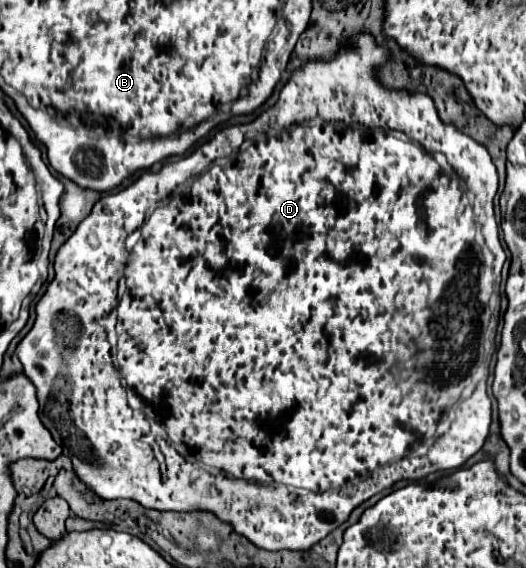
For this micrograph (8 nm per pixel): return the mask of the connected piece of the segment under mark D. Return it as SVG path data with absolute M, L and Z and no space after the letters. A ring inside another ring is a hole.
M360 31L360 33L354 33L354 35L350 35L350 37L348 37L348 39L344 39L344 41L342 41L342 45L340 45L340 47L338 47L338 51L336 51L336 55L334 55L334 57L332 57L332 59L330 59L330 61L326 61L326 59L310 59L310 61L306 61L306 63L302 63L302 65L300 65L300 67L298 67L298 69L296 69L296 71L294 71L294 73L292 73L292 77L290 77L290 81L288 81L288 83L286 83L286 85L284 85L284 89L282 89L282 91L280 91L280 97L278 97L278 101L276 101L276 105L274 105L274 107L270 107L270 109L266 109L266 111L262 111L262 113L260 113L260 115L258 115L258 119L254 119L254 121L252 121L252 123L246 123L246 125L232 125L232 127L226 127L226 129L222 129L222 131L218 131L218 133L216 133L216 135L214 135L214 139L210 139L210 141L206 141L206 143L204 143L204 145L200 145L200 147L196 147L196 149L194 149L194 153L190 153L190 155L188 155L188 157L184 157L184 159L178 159L178 161L170 161L170 163L166 163L166 165L164 165L164 167L162 167L162 169L160 169L160 171L158 171L158 173L152 173L152 171L146 171L146 173L142 173L142 175L140 175L140 177L138 177L138 179L136 179L136 181L134 181L134 183L132 183L132 185L130 185L130 187L126 187L126 189L124 189L124 191L120 191L120 193L112 193L112 195L106 195L106 197L102 197L102 199L98 199L98 201L96 201L96 205L94 205L94 209L92 209L92 213L90 213L90 215L88 215L88 217L86 217L86 219L84 219L84 221L82 221L82 223L80 223L80 225L78 225L78 229L76 229L76 231L74 231L74 235L72 235L72 237L70 237L70 239L68 239L68 241L66 241L66 243L64 243L64 245L62 245L62 247L60 247L60 249L58 249L58 253L56 253L56 261L54 261L54 269L56 269L56 277L54 277L54 279L52 279L52 283L50 283L50 285L48 285L48 289L46 289L46 293L44 293L44 295L42 295L42 299L40 299L40 301L38 301L38 305L36 305L36 315L38 315L38 317L36 317L36 323L34 323L34 327L32 327L32 329L30 329L30 331L28 331L28 335L26 335L26 337L24 337L24 339L22 339L22 341L20 341L20 343L18 343L18 347L16 347L16 355L18 355L18 359L20 359L20 363L22 363L22 365L24 365L24 373L26 373L26 375L28 375L28 377L30 377L30 381L32 381L32 383L34 383L34 385L36 385L36 389L38 389L38 401L40 401L40 419L42 419L42 423L44 423L44 427L46 427L46 429L48 429L48 431L50 431L50 433L52 433L52 435L54 435L54 439L56 439L56 441L58 441L58 443L62 443L62 449L64 449L64 453L66 453L66 455L68 455L68 457L70 457L70 459L72 459L72 465L74 465L74 471L76 471L76 475L78 475L78 479L80 479L80 481L82 481L82 483L84 483L84 485L86 485L86 487L90 487L90 489L92 489L92 491L94 491L94 493L96 493L96 495L98 495L98 497L102 497L102 499L134 499L134 501L138 501L138 503L140 503L140 505L142 505L142 507L146 507L146 509L158 509L158 511L194 511L194 509L206 509L206 511L212 511L212 513L216 513L216 515L218 515L218 519L222 519L222 521L228 521L228 523L232 523L232 525L234 525L234 529L236 529L236 531L238 531L238 533L240 533L240 535L244 535L244 537L246 537L246 539L250 539L250 541L252 541L252 543L254 543L254 545L256 545L256 547L260 547L260 549L266 549L266 551L282 551L282 549L298 549L298 551L306 551L306 549L310 549L310 547L312 547L312 545L314 545L314 543L318 543L318 541L320 541L320 539L324 539L324 537L326 537L326 535L328 535L328 533L330 533L330 531L334 531L334 529L336 529L336 527L338 527L338 525L342 525L342 523L344 523L344 521L346 521L346 519L348 519L348 515L350 515L350 513L352 513L352 509L354 509L354 507L358 507L358 505L360 505L360 503L364 503L364 501L366 501L366 499L370 499L370 497L372 497L372 495L376 495L376 493L380 493L380 491L384 491L384 489L388 489L388 487L392 487L392 483L396 483L396 481L400 481L400 480L403 480L403 479L405 479L405 480L413 480L413 481L417 481L417 480L421 480L421 479L422 479L422 477L426 477L426 475L428 475L428 473L434 473L434 471L440 471L440 469L458 469L458 468L460 468L460 467L462 467L462 465L464 465L464 463L466 463L466 461L468 461L468 459L470 459L470 457L472 457L472 455L474 455L474 453L478 453L478 451L480 451L480 449L482 449L482 445L484 445L484 441L486 441L486 437L488 437L488 429L490 429L490 397L489 397L489 396L488 396L488 393L487 393L487 379L488 379L488 373L489 373L489 372L488 372L488 366L487 366L487 364L486 364L486 367L485 367L485 368L484 368L484 366L485 366L485 364L484 364L484 365L483 365L483 366L480 366L480 364L476 364L476 363L488 363L488 357L486 357L486 349L484 349L484 341L482 341L482 335L484 335L484 331L486 331L486 325L488 325L488 323L490 323L490 319L492 319L492 317L490 317L490 315L492 315L492 311L490 311L490 305L488 305L488 301L490 301L490 293L492 293L492 291L494 291L494 281L492 281L492 285L490 285L490 275L495 275L495 278L496 278L496 282L497 282L497 283L500 283L500 280L501 280L501 271L502 271L502 265L504 265L504 259L506 259L506 253L504 253L504 249L502 249L502 245L500 245L500 233L498 233L498 223L496 223L496 219L494 219L494 203L492 203L492 201L494 201L494 195L496 195L496 191L498 191L498 175L496 175L496 167L494 167L494 163L492 163L492 157L490 157L490 153L488 153L488 149L486 149L486 147L484 147L484 145L482 145L482 143L478 143L478 141L474 141L474 139L472 139L472 137L468 137L468 135L466 135L466 133L462 133L462 131L458 131L458 127L456 127L456 125L450 125L450 123L444 123L444 121L440 121L440 117L438 117L438 111L436 111L436 107L434 107L434 101L432 101L432 99L430 99L430 95L424 95L424 93L412 93L412 91L406 91L406 89L390 89L390 87L386 87L386 85L384 85L384 83L382 83L382 81L380 81L380 79L378 79L378 71L380 71L380 69L382 69L382 67L384 67L384 65L386 65L386 63L388 63L388 61L390 61L390 57L392 57L392 55L390 55L390 49L386 49L386 47L382 47L382 45L376 45L376 39L374 39L374 35L372 35L372 33L370 33L370 31ZM144 223L148 223L148 227L150 227L150 241L152 241L152 251L150 251L150 247L146 247L146 267L144 267L144 269L146 269L146 271L144 271L144 277L136 277L136 275L134 275L134 277L128 277L128 279L132 279L132 281L126 281L126 280L125 280L125 278L124 278L124 277L122 277L122 275L124 275L124 273L126 273L126 259L128 259L128 252L129 252L129 253L130 253L130 251L134 251L134 255L138 255L138 251L142 251L142 243L146 243L146 225L144 225ZM136 229L137 229L137 230L139 230L139 231L140 231L140 234L141 234L141 237L140 237L140 241L127 241L127 239L126 239L126 237L128 237L128 235L130 235L130 233L132 233L132 231L136 231ZM118 291L119 291L119 293L124 293L124 292L125 292L125 291L126 291L126 293L124 293L124 297L120 297L120 303L118 303L118 367L120 367L120 371L122 371L122 373L124 373L124 375L121 375L121 373L120 373L120 371L118 371L118 369L116 369L116 367L114 367L114 365L112 365L112 357L110 357L110 344L111 344L111 346L112 346L112 347L111 347L111 353L112 353L112 355L113 355L113 357L115 357L115 356L116 356L116 352L117 352L117 350L116 350L116 345L117 345L117 334L116 334L116 332L115 332L115 327L116 327L116 324L117 324L117 312L116 312L116 310L113 310L113 311L112 311L112 309L114 309L114 307L116 307L116 301L118 301ZM200 463L204 463L204 465L212 465L212 467L216 467L216 469L220 469L220 471L224 471L224 473L228 473L228 475L232 475L232 477L228 477L228 475L224 475L224 473L220 473L220 475L212 475L212 473L210 473L210 471L206 471L206 469L204 469L204 467L200 467Z

